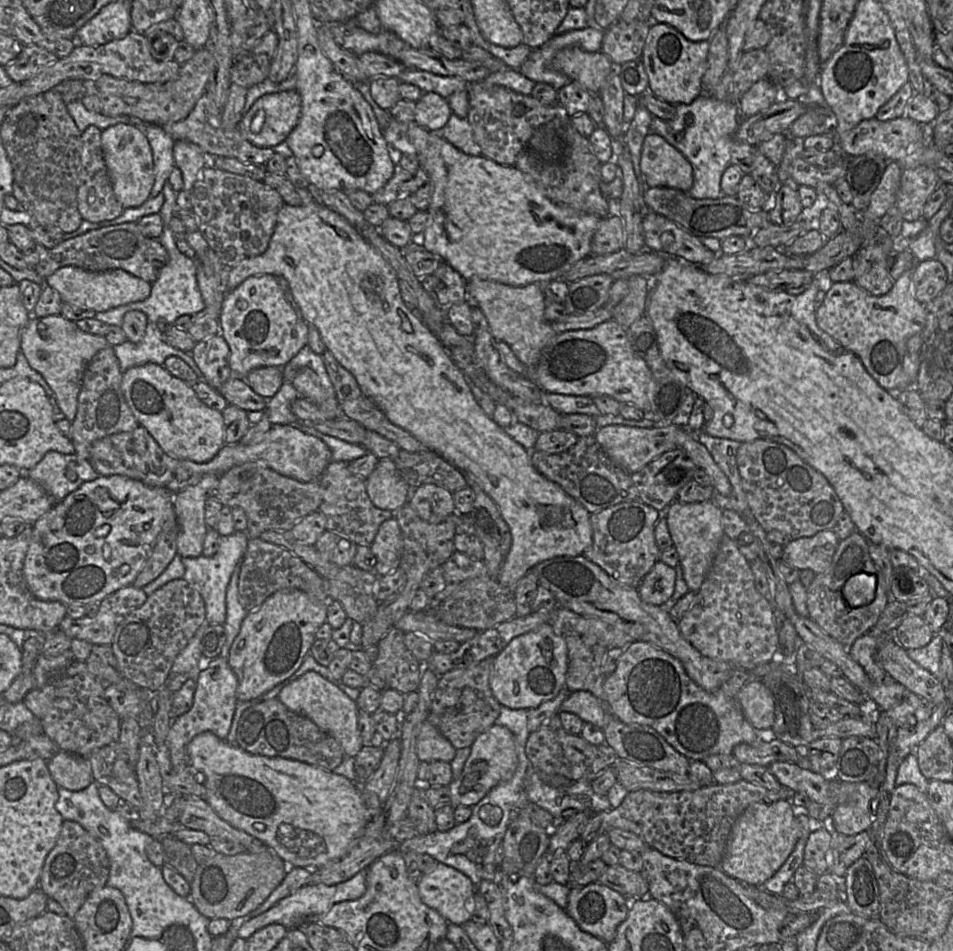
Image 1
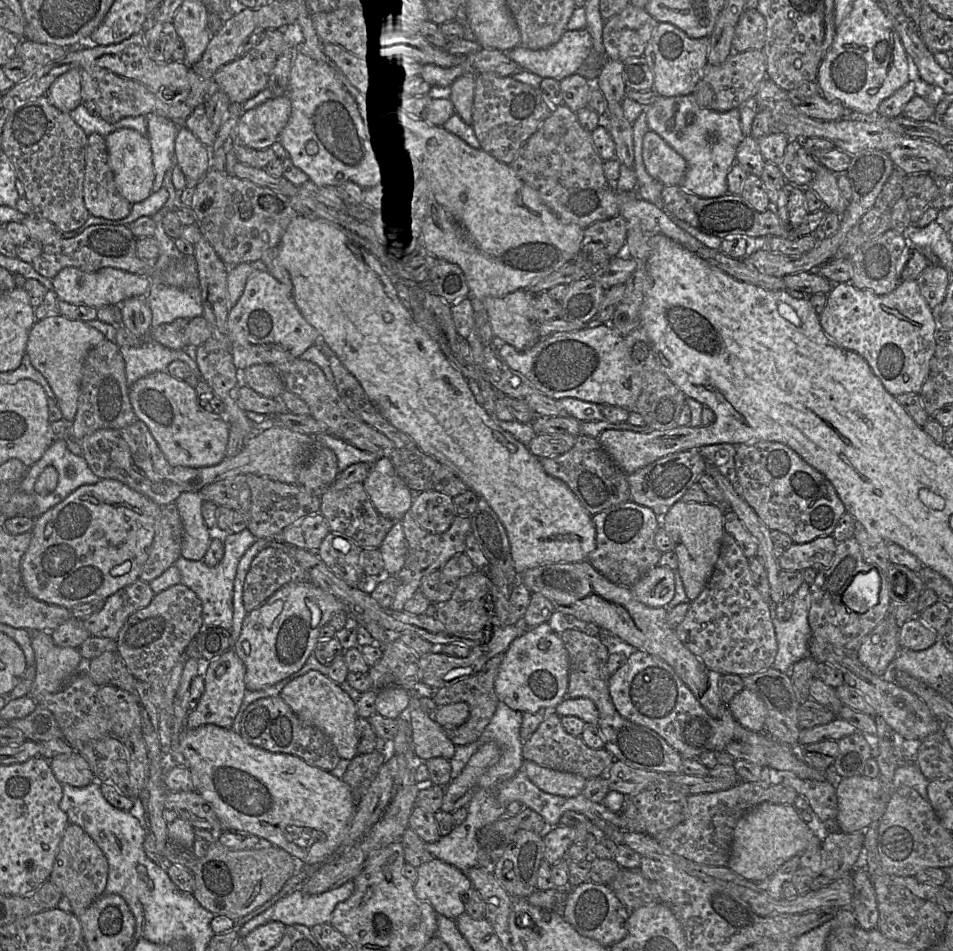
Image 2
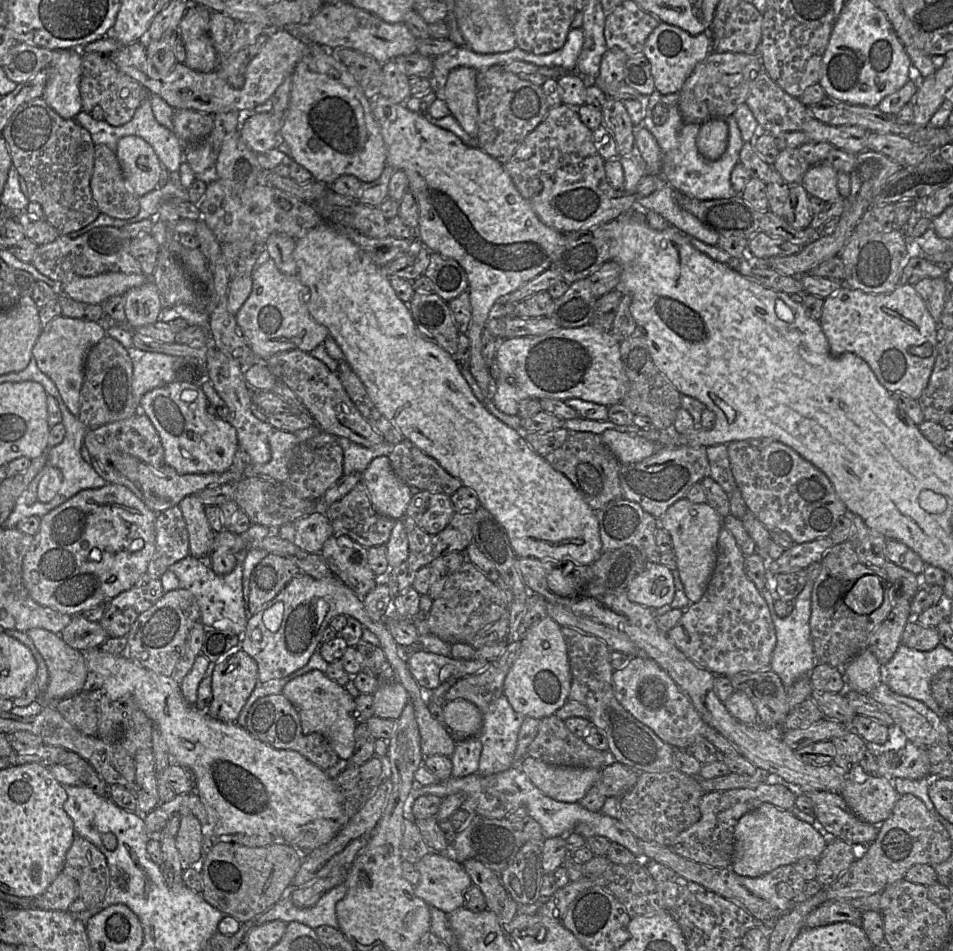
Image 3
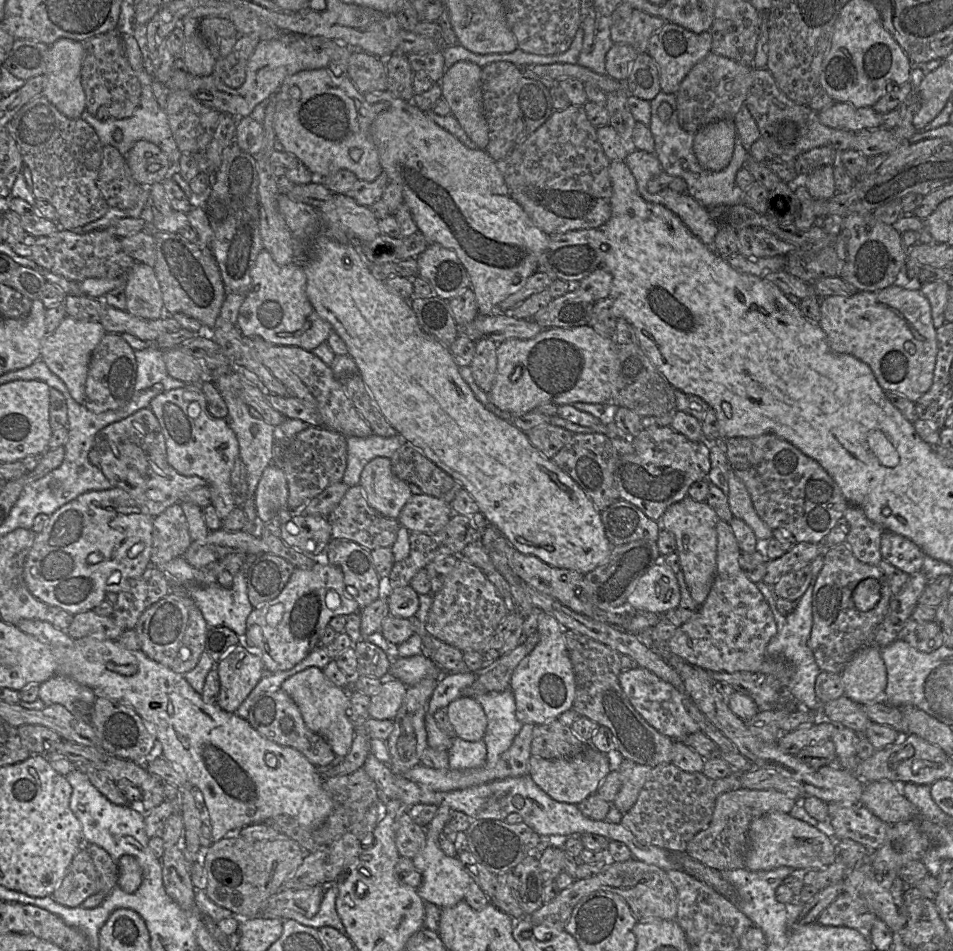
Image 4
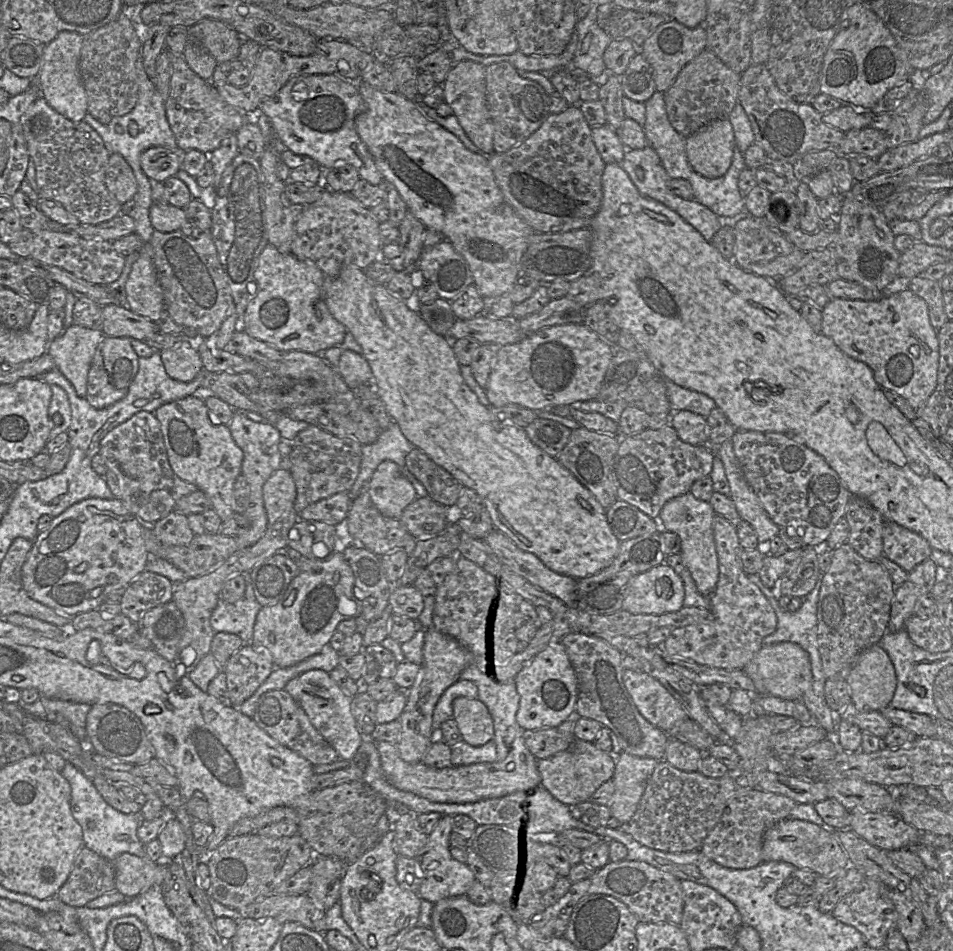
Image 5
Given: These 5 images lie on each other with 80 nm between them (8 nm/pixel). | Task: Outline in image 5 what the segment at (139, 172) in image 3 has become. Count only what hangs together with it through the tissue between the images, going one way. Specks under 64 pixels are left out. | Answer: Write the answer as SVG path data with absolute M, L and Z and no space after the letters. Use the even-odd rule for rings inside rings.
M151 147L140 156L143 172L150 180L164 182L181 169L182 157L165 147Z

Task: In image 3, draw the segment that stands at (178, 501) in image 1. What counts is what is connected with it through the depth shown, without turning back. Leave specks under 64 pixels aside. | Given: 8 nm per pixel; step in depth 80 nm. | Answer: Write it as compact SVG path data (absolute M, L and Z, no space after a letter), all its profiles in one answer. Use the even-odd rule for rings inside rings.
M196 494L184 497L178 504L185 519L189 535L189 551L192 557L207 560L211 554L215 532L205 515L205 505Z

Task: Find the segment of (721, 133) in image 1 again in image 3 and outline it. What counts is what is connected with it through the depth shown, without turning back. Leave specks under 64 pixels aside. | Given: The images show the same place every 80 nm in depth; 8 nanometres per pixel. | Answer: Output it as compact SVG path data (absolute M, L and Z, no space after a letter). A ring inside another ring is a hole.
M654 91L646 99L643 126L655 137L662 152L662 178L676 191L698 200L730 198L738 194L730 182L731 172L739 163L744 141L734 115L725 118L728 125L728 145L723 155L714 161L704 158L697 148L700 124L685 124L678 108L679 94L663 95Z

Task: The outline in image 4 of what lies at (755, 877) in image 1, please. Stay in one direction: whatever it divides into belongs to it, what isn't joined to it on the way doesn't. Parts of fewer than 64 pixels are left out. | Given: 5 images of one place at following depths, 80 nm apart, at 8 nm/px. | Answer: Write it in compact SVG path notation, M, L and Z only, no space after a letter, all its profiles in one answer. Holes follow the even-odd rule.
M768 812L755 818L748 831L748 850L745 868L750 871L771 870L782 866L792 869L824 869L838 857L833 837L789 813Z

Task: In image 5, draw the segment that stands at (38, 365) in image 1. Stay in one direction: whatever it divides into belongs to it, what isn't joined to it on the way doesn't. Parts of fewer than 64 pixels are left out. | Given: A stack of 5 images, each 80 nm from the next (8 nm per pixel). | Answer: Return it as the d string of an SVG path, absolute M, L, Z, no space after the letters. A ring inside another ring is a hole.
M73 324L48 344L47 353L53 358L55 368L72 383L80 397L87 393L89 369L103 336L101 330Z

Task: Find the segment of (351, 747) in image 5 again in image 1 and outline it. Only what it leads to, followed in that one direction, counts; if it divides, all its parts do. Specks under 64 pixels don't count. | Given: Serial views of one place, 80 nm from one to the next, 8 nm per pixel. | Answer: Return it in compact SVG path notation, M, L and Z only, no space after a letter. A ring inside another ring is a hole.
M309 671L285 686L276 697L290 711L307 717L321 731L333 737L340 745L345 756L355 757L363 747L357 728L358 707L336 683Z

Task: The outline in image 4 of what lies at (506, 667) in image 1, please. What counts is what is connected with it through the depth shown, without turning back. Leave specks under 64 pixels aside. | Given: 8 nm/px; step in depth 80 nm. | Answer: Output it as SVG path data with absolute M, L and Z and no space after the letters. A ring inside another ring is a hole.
M543 612L538 619L539 641L514 670L509 688L516 703L516 716L523 724L539 725L558 720L565 711L573 708L575 676L564 640L563 627L550 614Z

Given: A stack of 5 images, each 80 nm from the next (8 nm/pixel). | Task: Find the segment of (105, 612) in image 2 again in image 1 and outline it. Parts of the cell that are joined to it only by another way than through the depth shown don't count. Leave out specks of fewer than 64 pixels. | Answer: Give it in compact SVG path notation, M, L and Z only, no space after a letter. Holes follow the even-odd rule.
M132 584L125 586L104 598L94 616L78 619L66 616L58 629L71 639L84 640L93 645L110 645L120 623L147 598L142 588Z

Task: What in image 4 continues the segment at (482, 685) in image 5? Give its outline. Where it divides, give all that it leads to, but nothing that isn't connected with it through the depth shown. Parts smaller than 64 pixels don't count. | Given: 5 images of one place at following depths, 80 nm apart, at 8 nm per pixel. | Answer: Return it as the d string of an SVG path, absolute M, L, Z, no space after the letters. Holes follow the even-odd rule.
M416 616L409 620L414 623L415 633L422 639L423 654L432 659L440 670L448 674L469 672L462 651L432 636ZM510 688L503 692L477 696L475 699L481 704L487 717L483 738L487 757L483 767L494 767L501 755L511 747L523 723L516 716L515 697Z

